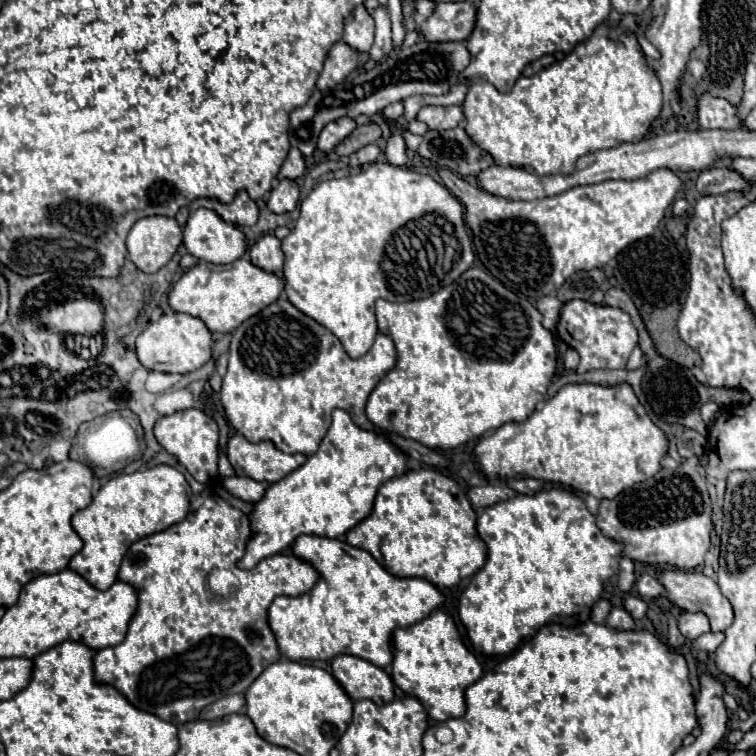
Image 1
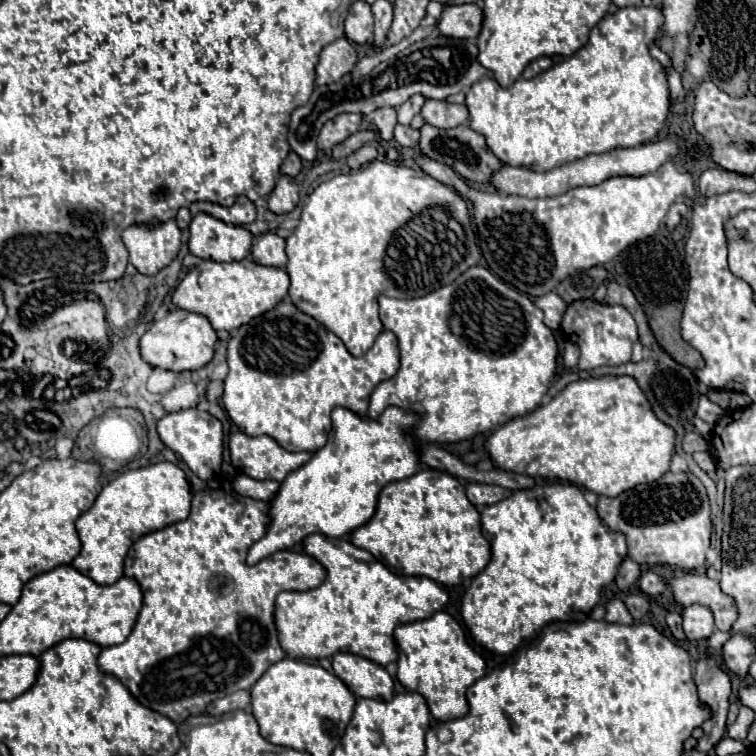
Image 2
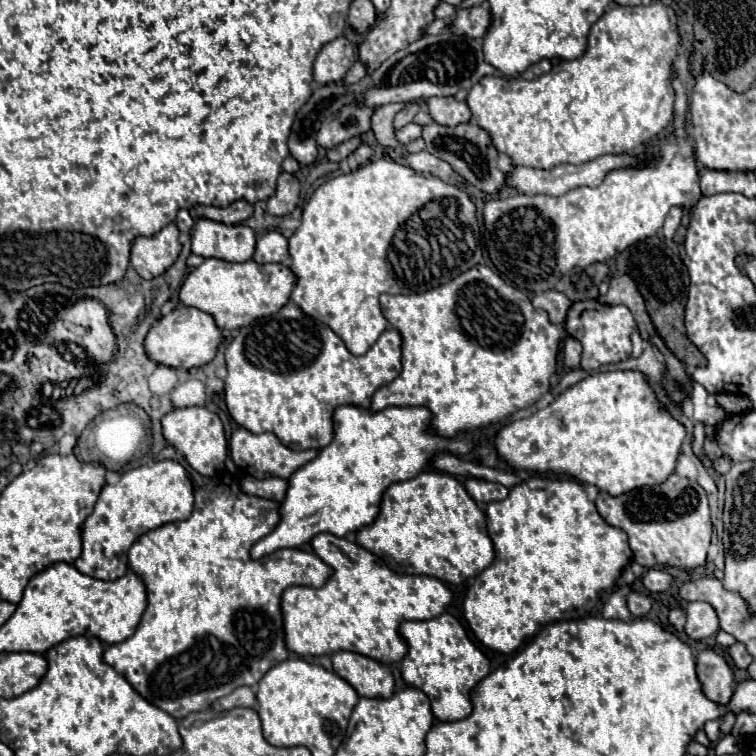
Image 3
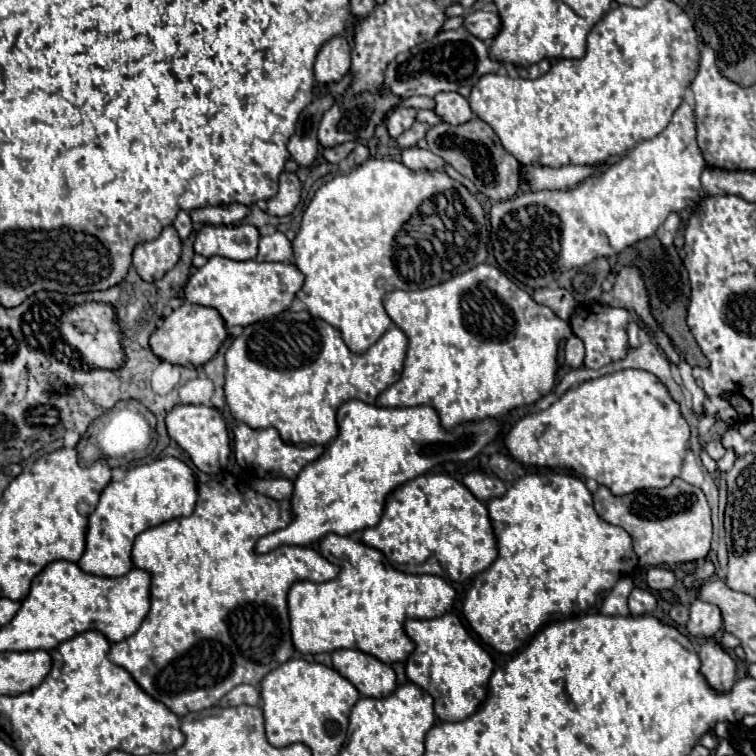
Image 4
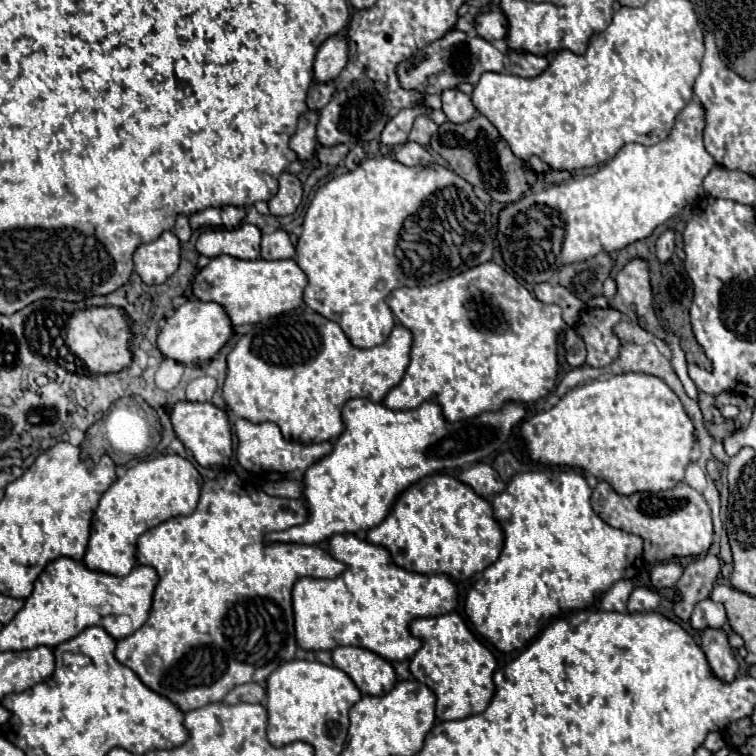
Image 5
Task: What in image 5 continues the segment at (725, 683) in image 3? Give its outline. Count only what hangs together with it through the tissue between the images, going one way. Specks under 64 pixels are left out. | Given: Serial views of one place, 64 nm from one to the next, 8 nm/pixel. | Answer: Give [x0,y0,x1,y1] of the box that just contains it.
[702,628,738,682]

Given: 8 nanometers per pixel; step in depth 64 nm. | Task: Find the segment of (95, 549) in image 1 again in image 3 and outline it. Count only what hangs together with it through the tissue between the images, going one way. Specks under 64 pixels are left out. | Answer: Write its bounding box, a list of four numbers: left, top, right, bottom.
[74,460,194,580]

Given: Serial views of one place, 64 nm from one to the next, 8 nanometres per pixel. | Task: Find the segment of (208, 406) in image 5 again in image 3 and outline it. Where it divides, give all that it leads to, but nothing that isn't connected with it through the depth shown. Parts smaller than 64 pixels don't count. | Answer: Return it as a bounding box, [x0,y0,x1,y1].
[162,406,228,476]

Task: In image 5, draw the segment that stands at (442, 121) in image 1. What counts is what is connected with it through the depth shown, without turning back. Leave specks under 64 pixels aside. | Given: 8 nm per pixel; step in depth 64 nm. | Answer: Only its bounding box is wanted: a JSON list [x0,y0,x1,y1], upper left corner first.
[442,88,476,124]

